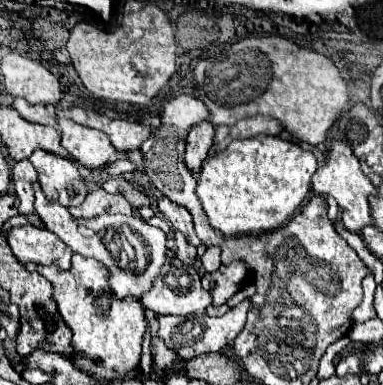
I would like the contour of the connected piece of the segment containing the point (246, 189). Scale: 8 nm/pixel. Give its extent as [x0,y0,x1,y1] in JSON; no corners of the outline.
[197,135,315,235]

